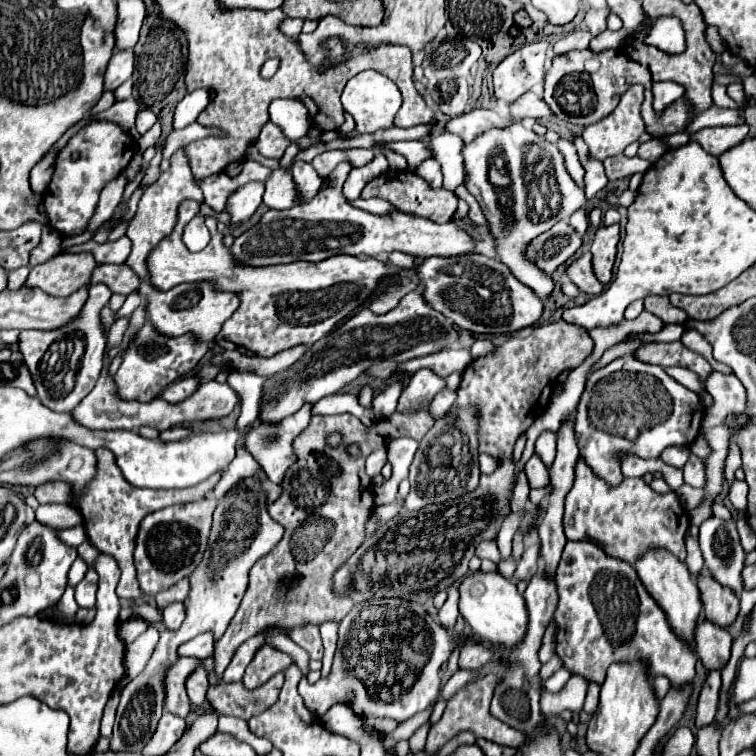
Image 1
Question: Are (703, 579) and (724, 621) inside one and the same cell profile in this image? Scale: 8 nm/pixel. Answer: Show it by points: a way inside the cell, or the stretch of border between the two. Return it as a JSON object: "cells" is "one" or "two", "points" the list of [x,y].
{"cells":"one","points":[[716,600]]}

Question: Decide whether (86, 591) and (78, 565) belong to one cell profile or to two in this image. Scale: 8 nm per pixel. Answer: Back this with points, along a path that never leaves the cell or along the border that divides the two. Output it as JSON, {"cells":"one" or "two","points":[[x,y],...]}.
{"cells":"two","points":[[75,588],[75,586],[86,576],[86,573],[88,572],[89,568]]}

